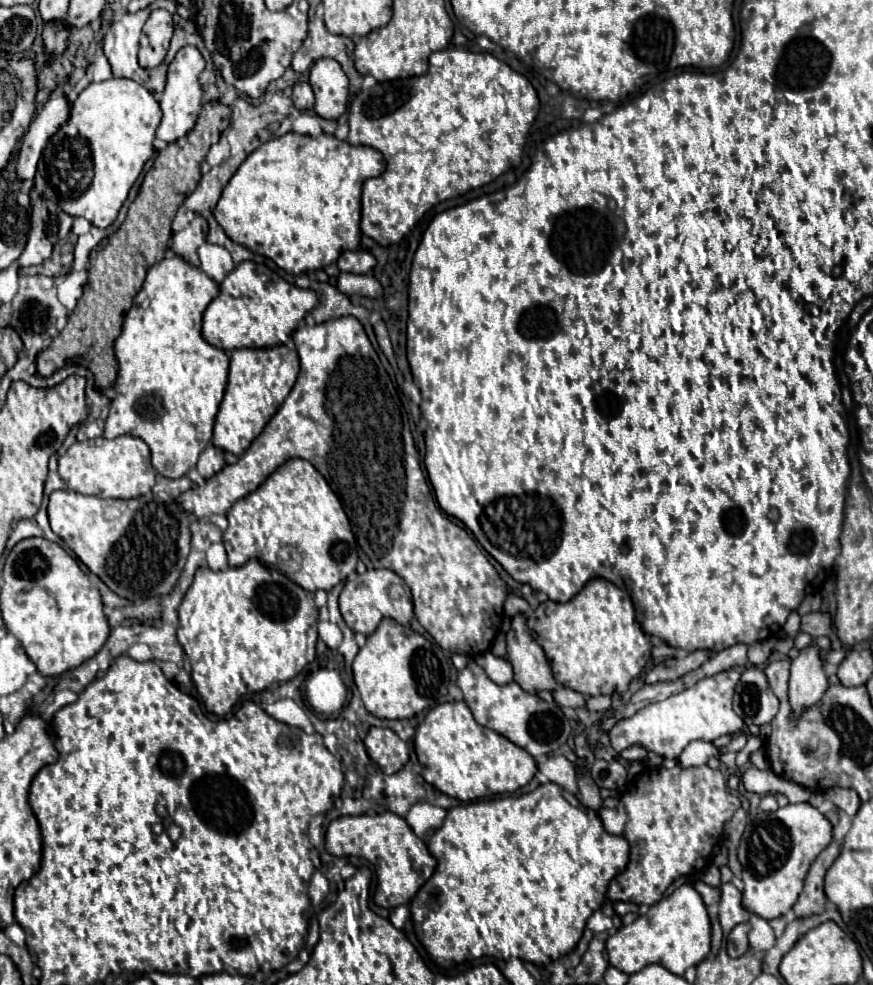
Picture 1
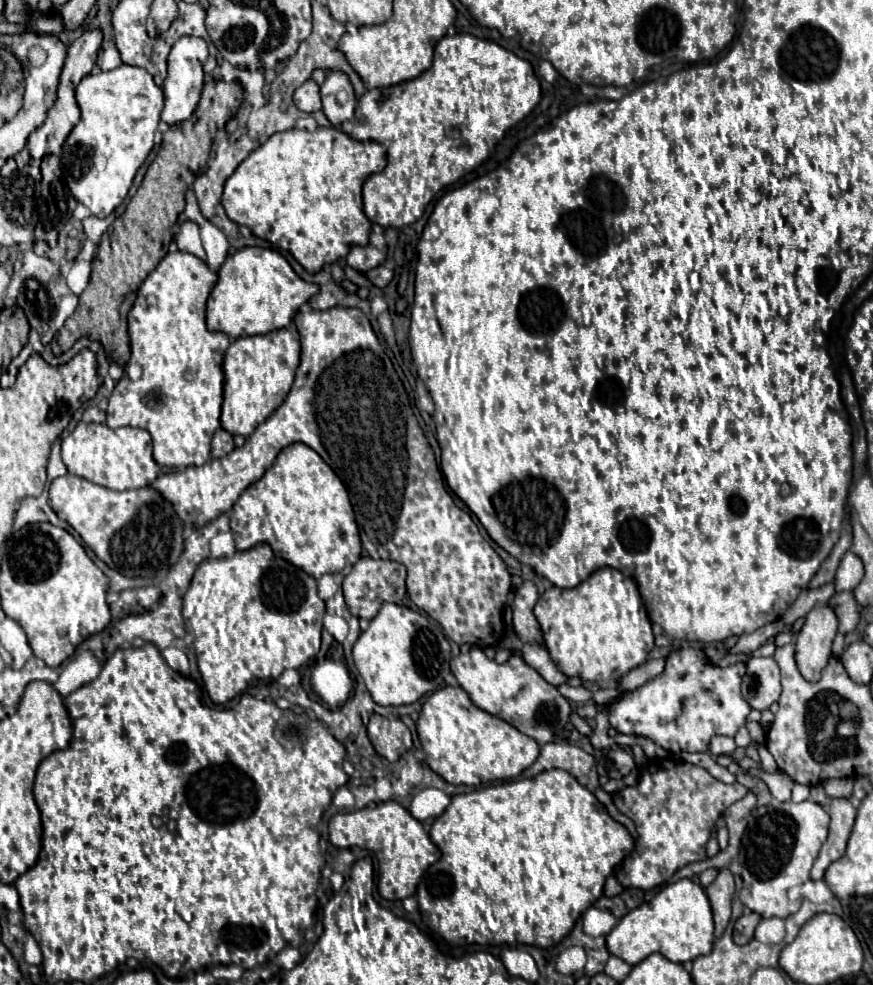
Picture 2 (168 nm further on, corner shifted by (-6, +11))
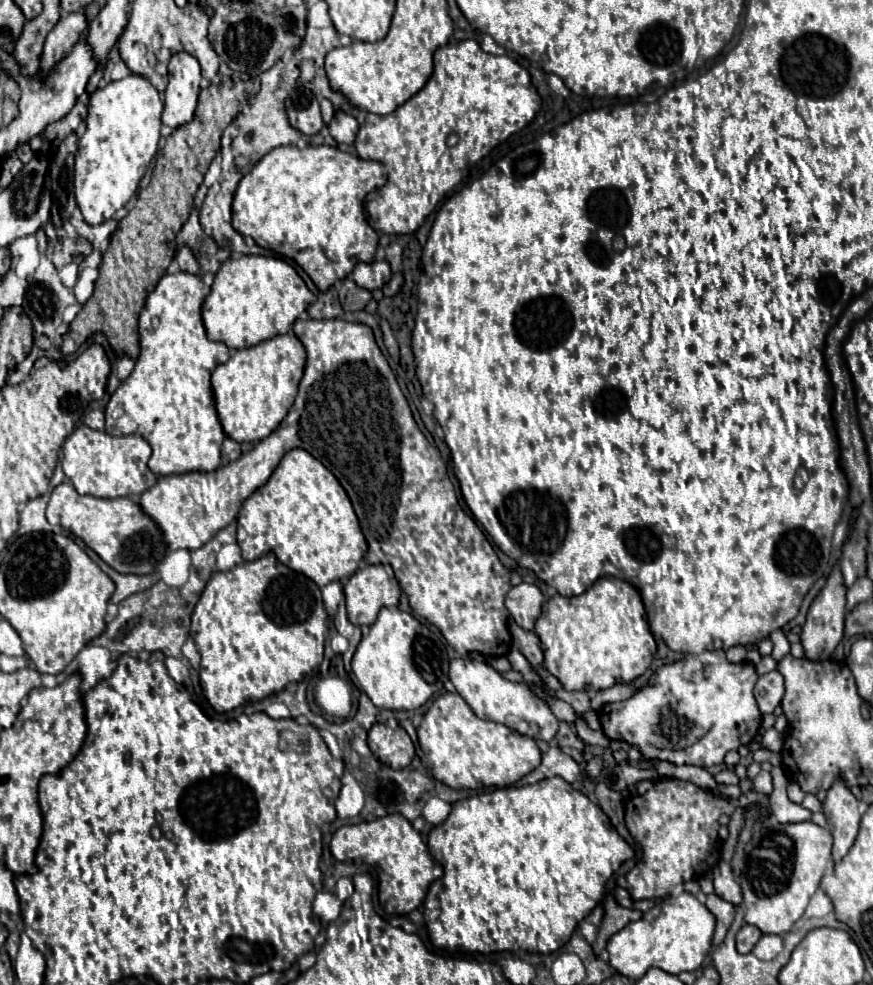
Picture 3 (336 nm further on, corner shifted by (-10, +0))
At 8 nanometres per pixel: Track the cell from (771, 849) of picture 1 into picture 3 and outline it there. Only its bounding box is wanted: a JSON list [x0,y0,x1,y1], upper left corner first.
[740,818,832,934]

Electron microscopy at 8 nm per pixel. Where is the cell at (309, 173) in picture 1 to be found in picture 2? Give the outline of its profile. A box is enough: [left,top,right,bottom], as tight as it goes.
[222,127,386,273]

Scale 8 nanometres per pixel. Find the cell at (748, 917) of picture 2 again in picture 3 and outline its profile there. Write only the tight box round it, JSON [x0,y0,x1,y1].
[736,924,762,954]

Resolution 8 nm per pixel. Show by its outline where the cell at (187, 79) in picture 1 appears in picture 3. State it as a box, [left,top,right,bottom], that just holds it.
[162,54,200,128]

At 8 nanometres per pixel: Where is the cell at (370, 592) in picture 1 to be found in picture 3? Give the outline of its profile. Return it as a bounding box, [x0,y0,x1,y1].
[344,566,400,626]

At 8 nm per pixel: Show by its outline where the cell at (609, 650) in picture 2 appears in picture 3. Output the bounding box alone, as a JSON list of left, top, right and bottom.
[534,578,656,692]

